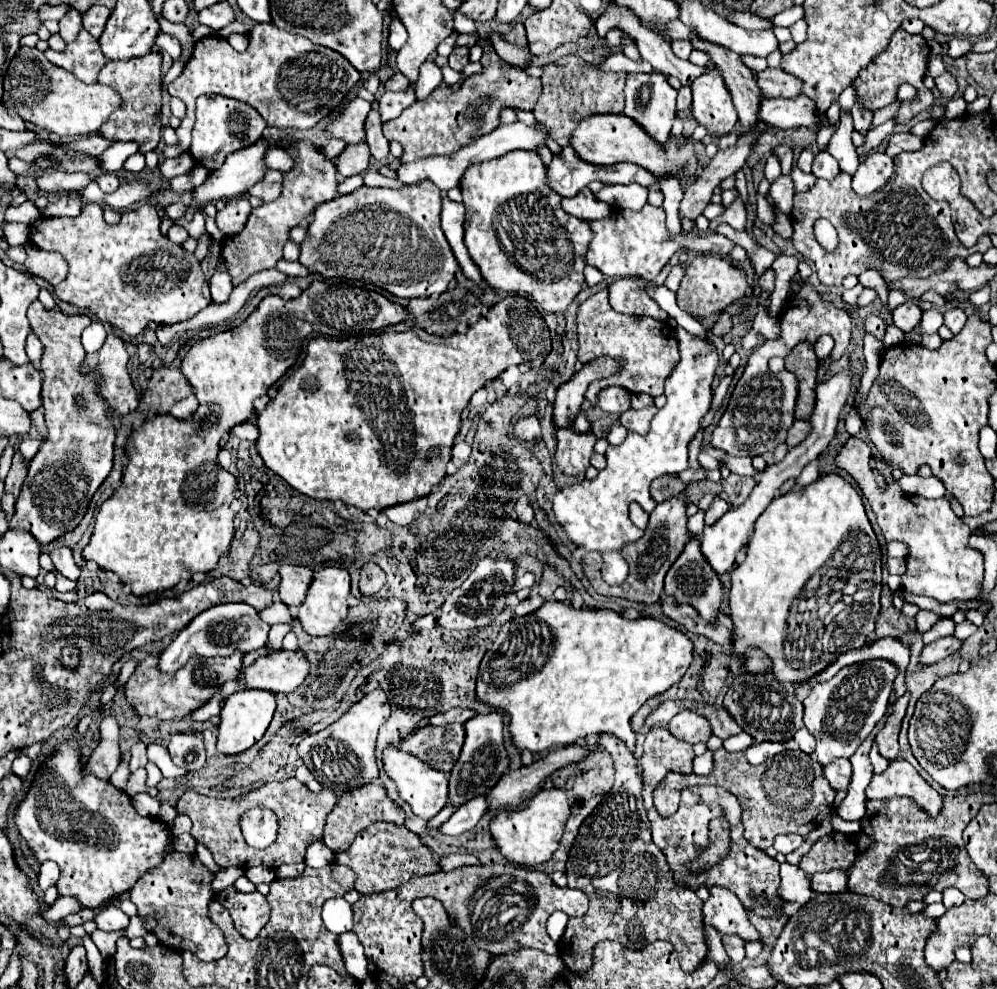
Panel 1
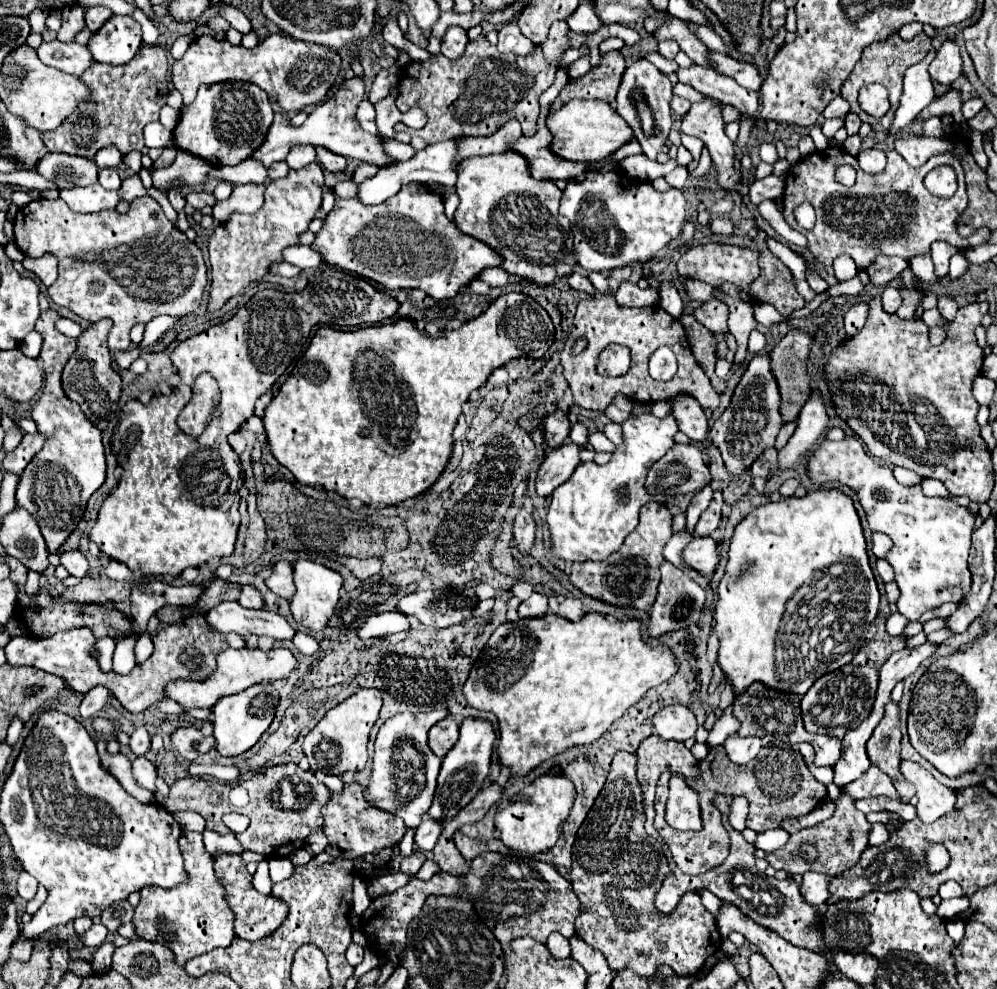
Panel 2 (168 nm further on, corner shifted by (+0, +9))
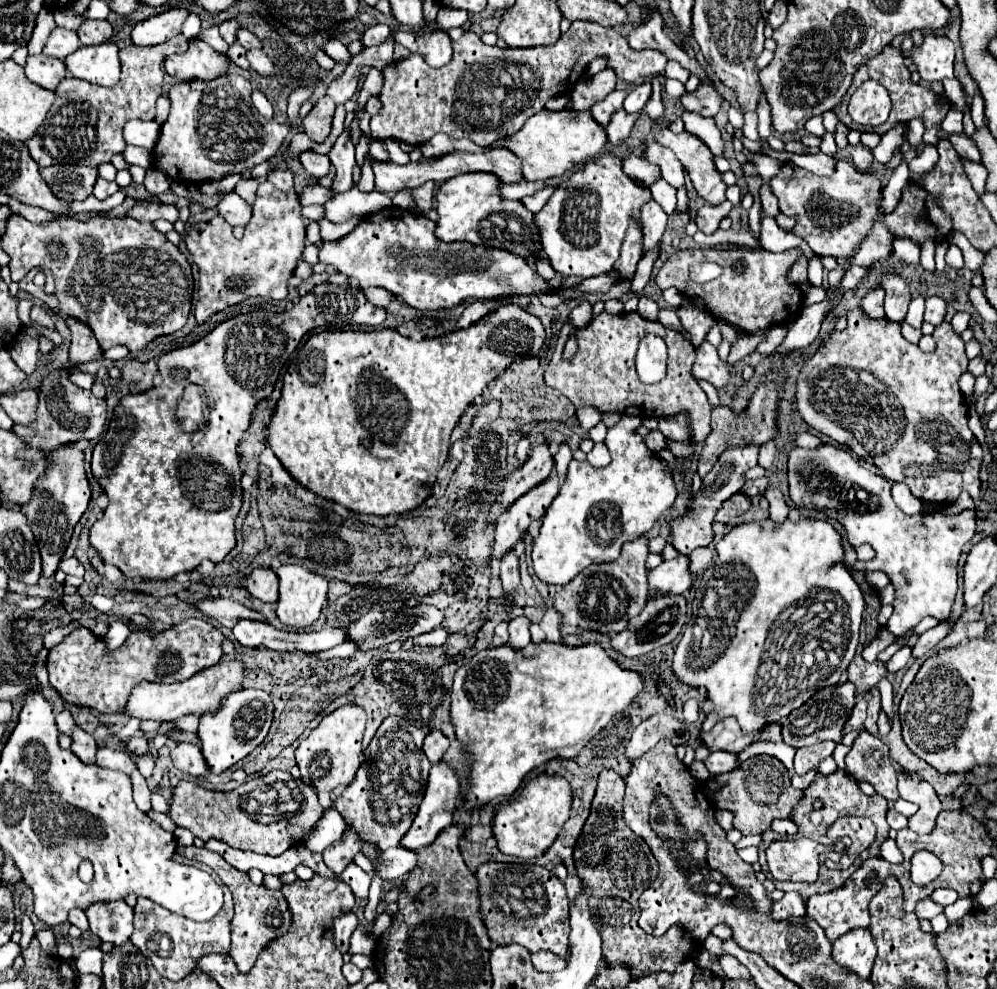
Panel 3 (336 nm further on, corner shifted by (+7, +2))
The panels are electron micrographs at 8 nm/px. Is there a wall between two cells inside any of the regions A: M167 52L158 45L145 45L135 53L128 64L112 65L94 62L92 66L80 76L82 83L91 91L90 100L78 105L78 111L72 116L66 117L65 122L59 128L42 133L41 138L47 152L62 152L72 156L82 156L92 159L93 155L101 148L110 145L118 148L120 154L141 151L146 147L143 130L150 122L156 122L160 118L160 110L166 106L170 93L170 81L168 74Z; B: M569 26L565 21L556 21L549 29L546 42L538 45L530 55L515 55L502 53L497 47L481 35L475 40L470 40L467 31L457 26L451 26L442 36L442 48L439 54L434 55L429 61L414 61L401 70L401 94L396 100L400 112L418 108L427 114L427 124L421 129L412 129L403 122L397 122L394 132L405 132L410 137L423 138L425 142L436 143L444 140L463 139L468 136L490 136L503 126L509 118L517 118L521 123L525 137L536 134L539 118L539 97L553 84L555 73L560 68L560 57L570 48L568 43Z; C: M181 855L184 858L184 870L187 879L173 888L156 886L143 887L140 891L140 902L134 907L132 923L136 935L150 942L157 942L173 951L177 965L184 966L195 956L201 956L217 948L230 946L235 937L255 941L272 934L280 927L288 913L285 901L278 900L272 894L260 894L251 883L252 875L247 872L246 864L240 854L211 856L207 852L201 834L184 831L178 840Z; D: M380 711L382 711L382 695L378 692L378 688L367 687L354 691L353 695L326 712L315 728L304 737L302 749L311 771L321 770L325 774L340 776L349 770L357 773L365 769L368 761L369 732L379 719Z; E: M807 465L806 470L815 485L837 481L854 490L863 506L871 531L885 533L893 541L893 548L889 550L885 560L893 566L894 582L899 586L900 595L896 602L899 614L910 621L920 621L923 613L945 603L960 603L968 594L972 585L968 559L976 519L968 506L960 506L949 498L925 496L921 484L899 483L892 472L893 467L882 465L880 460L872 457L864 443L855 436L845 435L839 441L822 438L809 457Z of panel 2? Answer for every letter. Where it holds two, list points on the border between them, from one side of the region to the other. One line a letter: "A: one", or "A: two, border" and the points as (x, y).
A: one
B: two, border (470, 40), (465, 45), (464, 51), (455, 58), (449, 58), (439, 53)
C: two, border (214, 857), (214, 875), (224, 890), (225, 900), (233, 914), (233, 930), (236, 936)
D: one
E: one

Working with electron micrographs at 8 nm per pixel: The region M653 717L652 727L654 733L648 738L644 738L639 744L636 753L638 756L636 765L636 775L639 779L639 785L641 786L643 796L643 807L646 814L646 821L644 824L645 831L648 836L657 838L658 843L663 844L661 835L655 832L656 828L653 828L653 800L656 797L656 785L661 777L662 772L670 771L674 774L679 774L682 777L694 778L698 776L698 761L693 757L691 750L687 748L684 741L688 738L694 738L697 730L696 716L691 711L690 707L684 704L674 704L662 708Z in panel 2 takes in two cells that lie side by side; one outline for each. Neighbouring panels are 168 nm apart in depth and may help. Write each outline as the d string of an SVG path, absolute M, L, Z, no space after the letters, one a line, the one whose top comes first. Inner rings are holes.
M684 704L666 706L652 717L654 734L664 740L686 741L695 737L698 727L696 716Z
M654 733L652 736L642 740L638 749L636 749L636 753L638 756L636 775L639 779L639 785L641 786L643 807L646 814L646 821L644 824L645 831L647 831L648 836L657 838L656 841L663 844L661 835L655 832L656 828L653 828L653 814L656 813L655 810L653 810L653 800L655 800L656 797L656 785L659 777L661 777L662 772L670 771L682 777L694 778L699 774L698 761L693 757L693 753L687 748L684 741L664 740L661 736L657 736Z

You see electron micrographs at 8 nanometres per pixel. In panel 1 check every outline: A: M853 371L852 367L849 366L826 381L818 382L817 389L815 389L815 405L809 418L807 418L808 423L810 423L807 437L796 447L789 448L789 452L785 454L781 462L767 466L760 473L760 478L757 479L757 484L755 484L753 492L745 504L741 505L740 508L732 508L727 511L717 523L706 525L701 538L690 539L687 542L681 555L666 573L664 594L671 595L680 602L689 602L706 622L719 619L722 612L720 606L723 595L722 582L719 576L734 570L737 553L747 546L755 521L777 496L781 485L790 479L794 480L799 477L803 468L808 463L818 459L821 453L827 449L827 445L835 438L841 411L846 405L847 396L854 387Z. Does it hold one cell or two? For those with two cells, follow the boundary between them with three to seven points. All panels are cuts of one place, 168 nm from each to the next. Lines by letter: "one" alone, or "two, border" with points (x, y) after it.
A: two, border (700, 538), (699, 547), (701, 555), (719, 575)

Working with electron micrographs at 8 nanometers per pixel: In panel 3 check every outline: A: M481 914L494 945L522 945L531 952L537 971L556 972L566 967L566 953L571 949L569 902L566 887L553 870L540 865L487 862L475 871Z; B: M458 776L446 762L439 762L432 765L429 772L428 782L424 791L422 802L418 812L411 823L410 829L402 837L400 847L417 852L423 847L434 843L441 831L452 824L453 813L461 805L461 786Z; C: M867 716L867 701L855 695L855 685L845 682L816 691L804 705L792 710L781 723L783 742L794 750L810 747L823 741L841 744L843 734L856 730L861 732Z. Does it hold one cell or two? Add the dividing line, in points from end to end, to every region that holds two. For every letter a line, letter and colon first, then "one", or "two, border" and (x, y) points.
A: two, border (531, 952), (546, 949), (565, 960)
B: one
C: two, border (858, 697), (844, 723), (843, 733)

